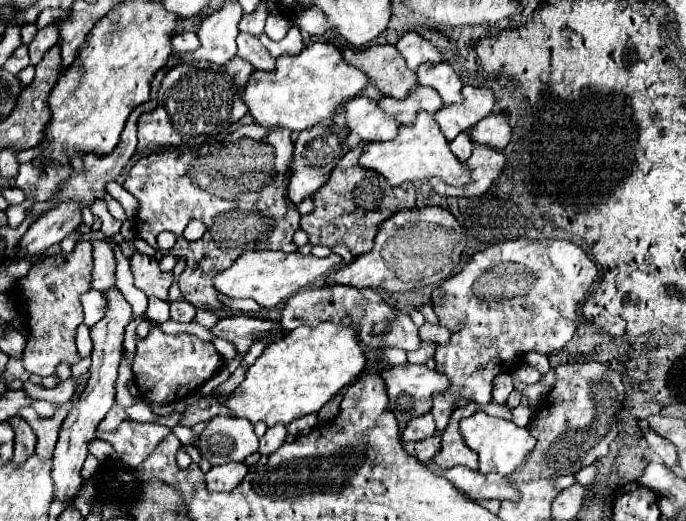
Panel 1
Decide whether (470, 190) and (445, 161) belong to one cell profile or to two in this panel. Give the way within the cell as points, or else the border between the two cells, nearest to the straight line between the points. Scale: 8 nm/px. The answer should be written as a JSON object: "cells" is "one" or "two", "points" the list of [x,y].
{"cells":"two","points":[[427,180],[437,177],[445,182],[445,184],[456,187],[464,186],[470,180],[470,172],[465,168],[464,163]]}

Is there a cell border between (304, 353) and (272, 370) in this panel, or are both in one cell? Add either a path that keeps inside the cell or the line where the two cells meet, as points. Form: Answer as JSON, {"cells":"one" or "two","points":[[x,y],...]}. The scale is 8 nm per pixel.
{"cells":"one","points":[[297,375]]}

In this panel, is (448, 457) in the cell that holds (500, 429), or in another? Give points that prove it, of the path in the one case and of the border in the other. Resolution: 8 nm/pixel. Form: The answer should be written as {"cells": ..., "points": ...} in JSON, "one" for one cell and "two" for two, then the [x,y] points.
{"cells":"two","points":[[478,411],[474,411],[472,416],[463,418],[459,422],[459,430],[465,444],[478,454],[478,471]]}

